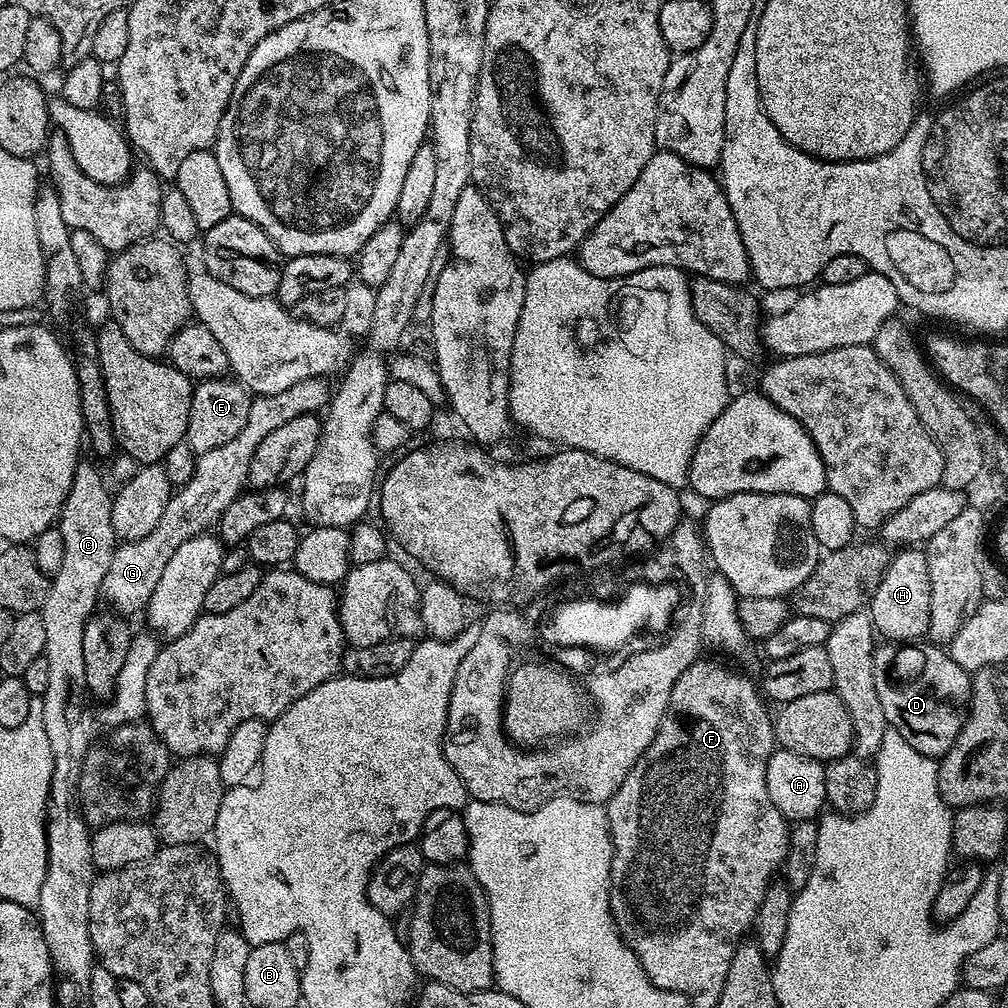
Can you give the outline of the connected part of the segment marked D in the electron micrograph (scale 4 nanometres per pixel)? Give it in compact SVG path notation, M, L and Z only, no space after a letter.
M884 642L877 647L874 654L874 687L878 690L888 727L902 734L902 738L906 738L906 742L910 742L910 746L914 746L918 754L933 758L945 756L954 746L968 716L967 707L972 698L971 675L962 670L958 662L954 662L951 654L940 648L943 647L932 642L908 642L900 647L892 642Z

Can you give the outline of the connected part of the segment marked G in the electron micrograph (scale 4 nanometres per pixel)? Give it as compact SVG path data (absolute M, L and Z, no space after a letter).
M317 378L298 382L288 390L283 390L282 393L269 396L257 395L250 406L246 426L242 426L242 430L238 430L237 436L230 438L230 442L224 443L223 446L217 446L214 450L206 450L195 457L195 468L191 478L173 491L158 526L154 526L154 530L150 530L150 534L146 534L146 538L130 540L117 547L114 558L110 561L110 570L106 570L106 578L100 587L103 599L109 600L113 604L109 605L117 613L129 614L128 612L136 612L139 608L140 611L147 609L150 598L154 594L154 586L158 586L158 578L162 578L162 570L166 570L166 562L170 562L174 550L178 550L178 546L182 546L182 542L207 533L211 529L208 527L211 524L213 527L219 521L222 510L226 510L226 506L230 506L230 502L234 502L234 498L245 491L251 459L254 458L254 452L266 434L273 433L278 426L285 425L286 422L292 418L298 418L299 415L319 413L327 405L330 399L330 388L324 384L327 383L323 379Z

